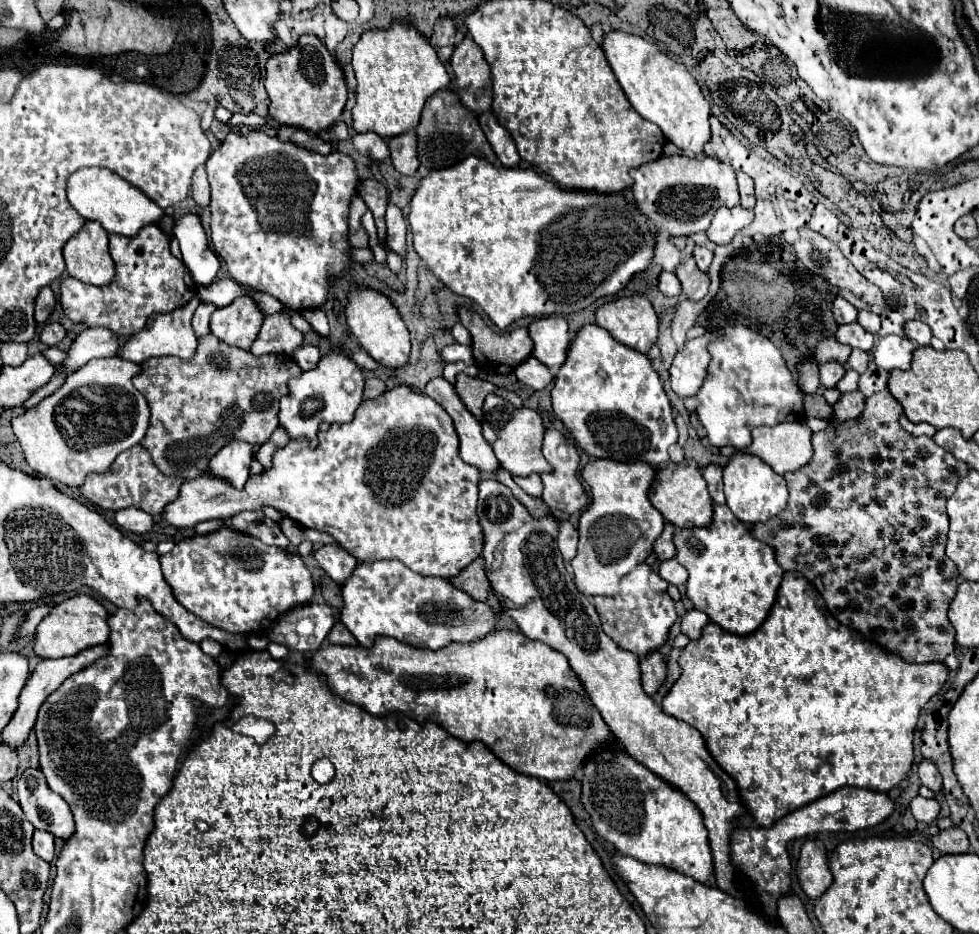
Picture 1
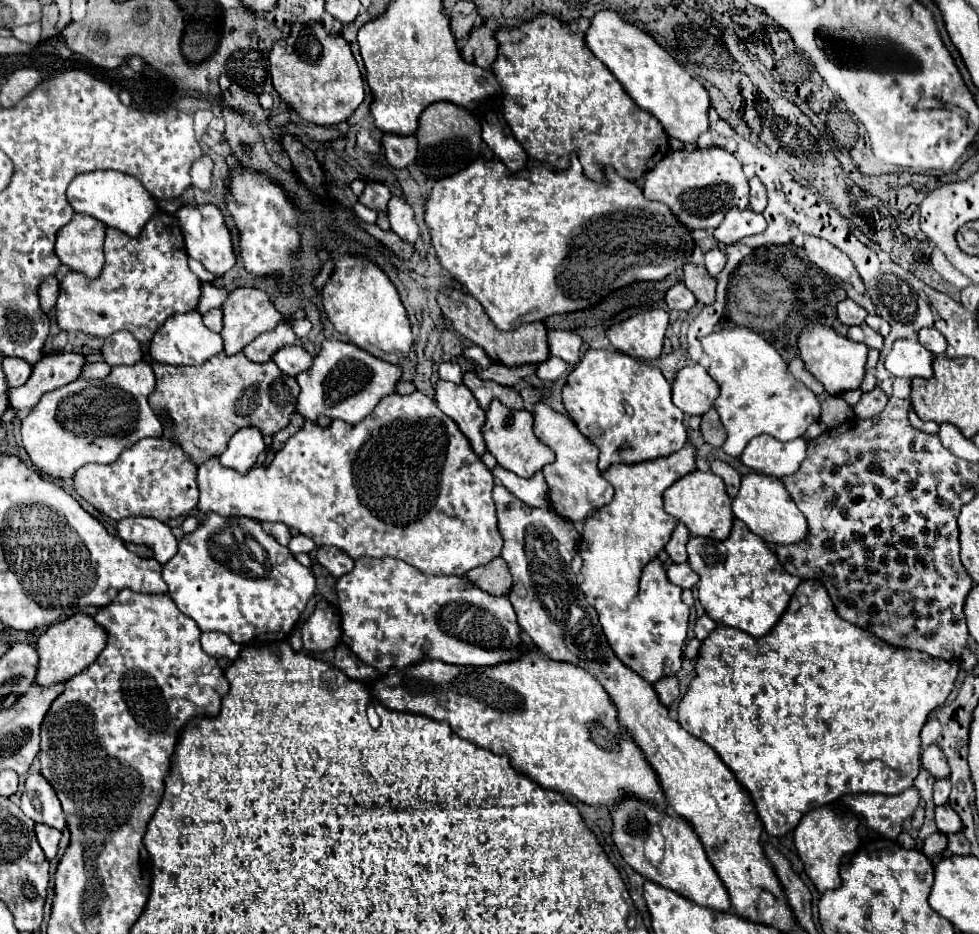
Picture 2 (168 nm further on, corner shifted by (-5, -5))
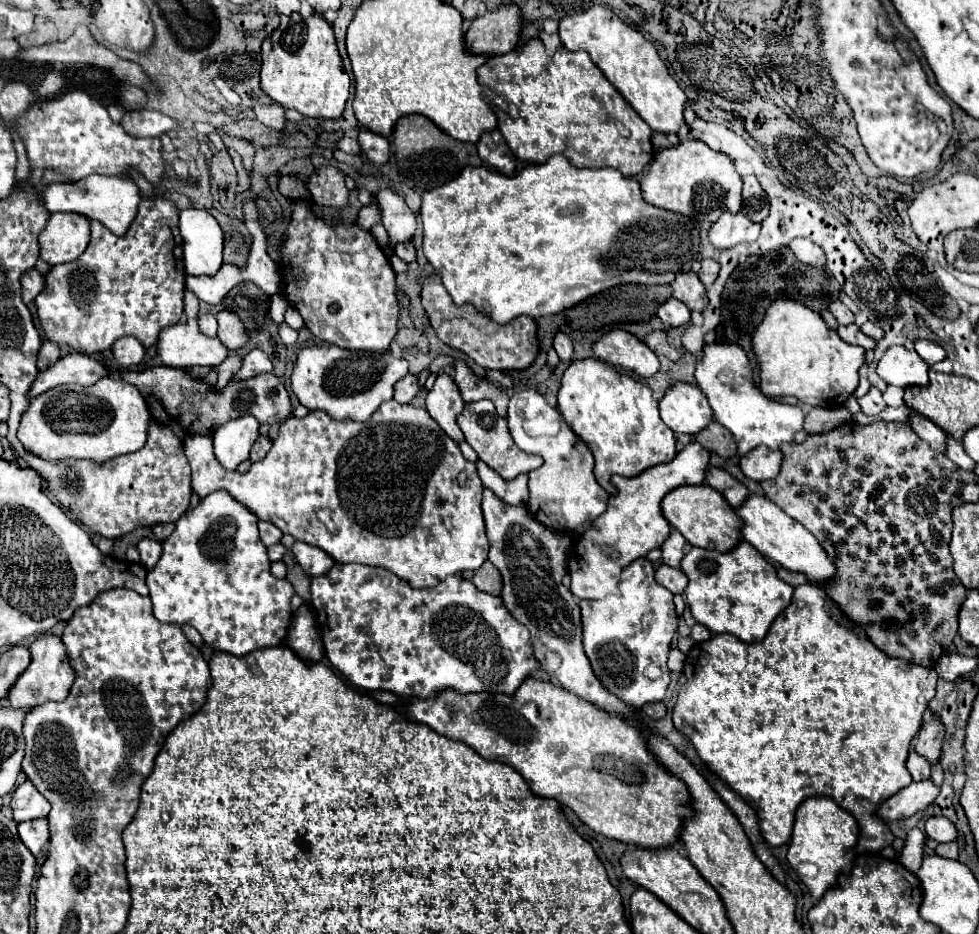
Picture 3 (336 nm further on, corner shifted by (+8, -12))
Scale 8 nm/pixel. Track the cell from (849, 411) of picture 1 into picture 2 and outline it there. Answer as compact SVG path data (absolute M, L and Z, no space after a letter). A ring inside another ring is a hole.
M874 388L872 392L862 394L862 400L854 406L854 414L858 418L874 418L882 412L882 408L886 408L886 404L888 396L880 388Z

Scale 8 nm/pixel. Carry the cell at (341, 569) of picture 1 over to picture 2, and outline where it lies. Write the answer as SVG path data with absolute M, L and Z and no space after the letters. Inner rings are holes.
M318 546L316 550L316 560L334 576L340 578L346 572L350 572L354 568L354 560L350 556L346 556L340 548L334 546Z

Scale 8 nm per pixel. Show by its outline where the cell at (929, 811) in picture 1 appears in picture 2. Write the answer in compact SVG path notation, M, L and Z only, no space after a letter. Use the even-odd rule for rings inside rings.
M944 804L936 808L936 826L942 834L954 834L954 832L960 832L962 820L948 804Z

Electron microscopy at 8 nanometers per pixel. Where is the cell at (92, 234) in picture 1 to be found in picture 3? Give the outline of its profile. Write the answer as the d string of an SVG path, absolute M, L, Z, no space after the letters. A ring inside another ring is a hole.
M53 213L39 235L41 259L49 265L71 263L89 243L89 219L73 213Z

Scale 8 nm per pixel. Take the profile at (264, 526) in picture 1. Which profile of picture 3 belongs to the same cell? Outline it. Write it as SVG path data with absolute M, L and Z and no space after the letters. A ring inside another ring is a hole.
M259 521L259 535L261 535L261 541L263 541L263 545L275 545L275 543L279 543L279 539L281 539L281 531L273 525L273 523L267 523L267 521Z

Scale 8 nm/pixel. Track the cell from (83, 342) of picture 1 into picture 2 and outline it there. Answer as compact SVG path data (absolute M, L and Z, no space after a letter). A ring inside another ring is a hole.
M126 330L116 332L110 338L106 338L100 352L104 356L104 362L108 362L110 366L116 366L116 364L134 366L144 358L140 342Z

